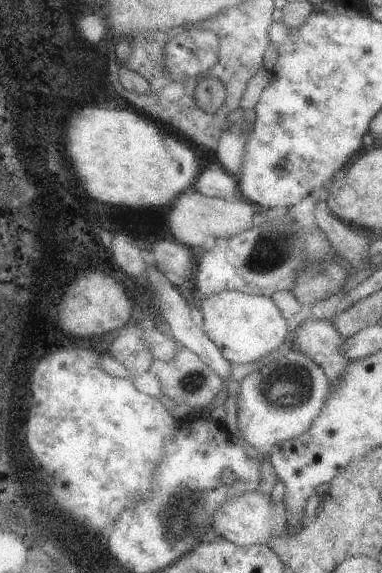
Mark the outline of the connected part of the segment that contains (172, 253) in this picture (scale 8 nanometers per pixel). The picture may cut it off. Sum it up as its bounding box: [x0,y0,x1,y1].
[150,239,194,296]

